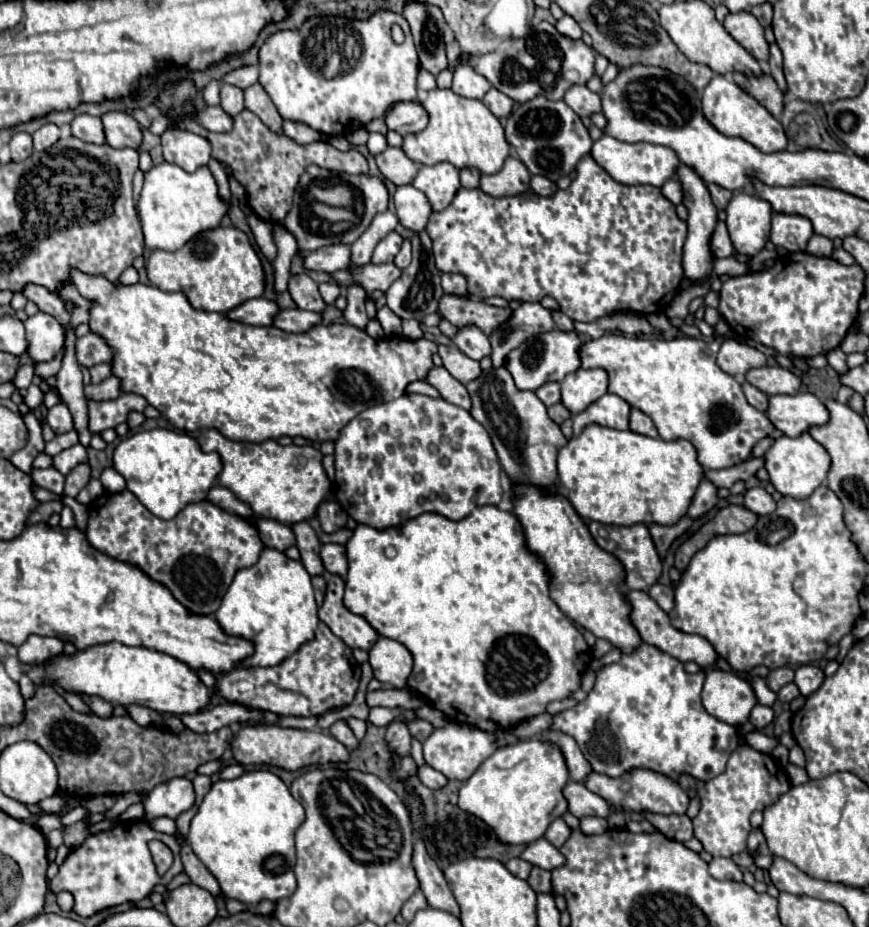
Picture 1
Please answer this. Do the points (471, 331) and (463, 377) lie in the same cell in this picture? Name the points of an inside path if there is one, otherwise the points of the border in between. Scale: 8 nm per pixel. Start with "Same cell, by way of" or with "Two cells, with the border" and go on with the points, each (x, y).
Two cells, with the border (448, 342), (453, 343), (469, 358), (480, 361)

